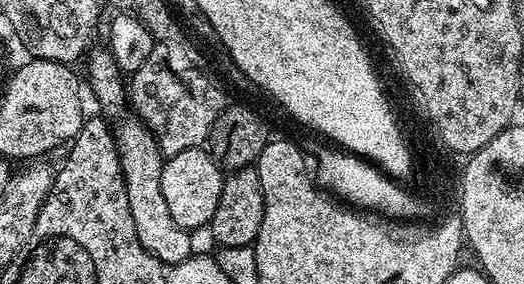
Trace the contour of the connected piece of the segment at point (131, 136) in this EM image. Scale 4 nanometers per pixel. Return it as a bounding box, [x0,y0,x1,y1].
[87,50,195,266]

